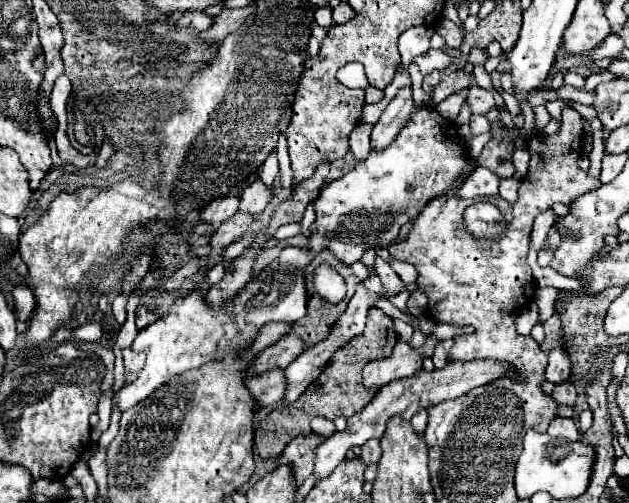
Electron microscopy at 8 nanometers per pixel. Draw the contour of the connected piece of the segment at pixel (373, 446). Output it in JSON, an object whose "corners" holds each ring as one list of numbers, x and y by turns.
{"corners":[[369,440,367,444,361,446,361,462,365,466,369,464,377,464,379,462,379,456,381,456,381,446,379,446,379,440]]}

